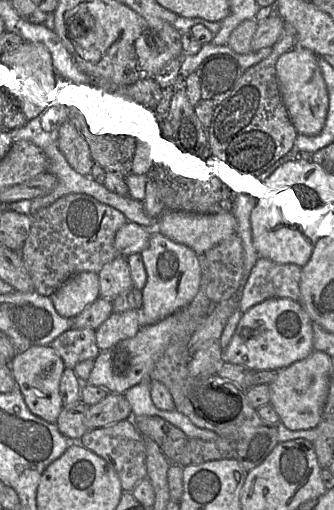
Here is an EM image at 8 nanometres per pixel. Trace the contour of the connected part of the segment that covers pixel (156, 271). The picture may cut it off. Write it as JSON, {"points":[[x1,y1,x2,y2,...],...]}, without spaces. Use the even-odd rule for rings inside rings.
{"points":[[151,230,149,246,141,252,147,281,143,287,142,323,155,324,175,311,185,307,196,296,201,280,199,255,190,247]]}

